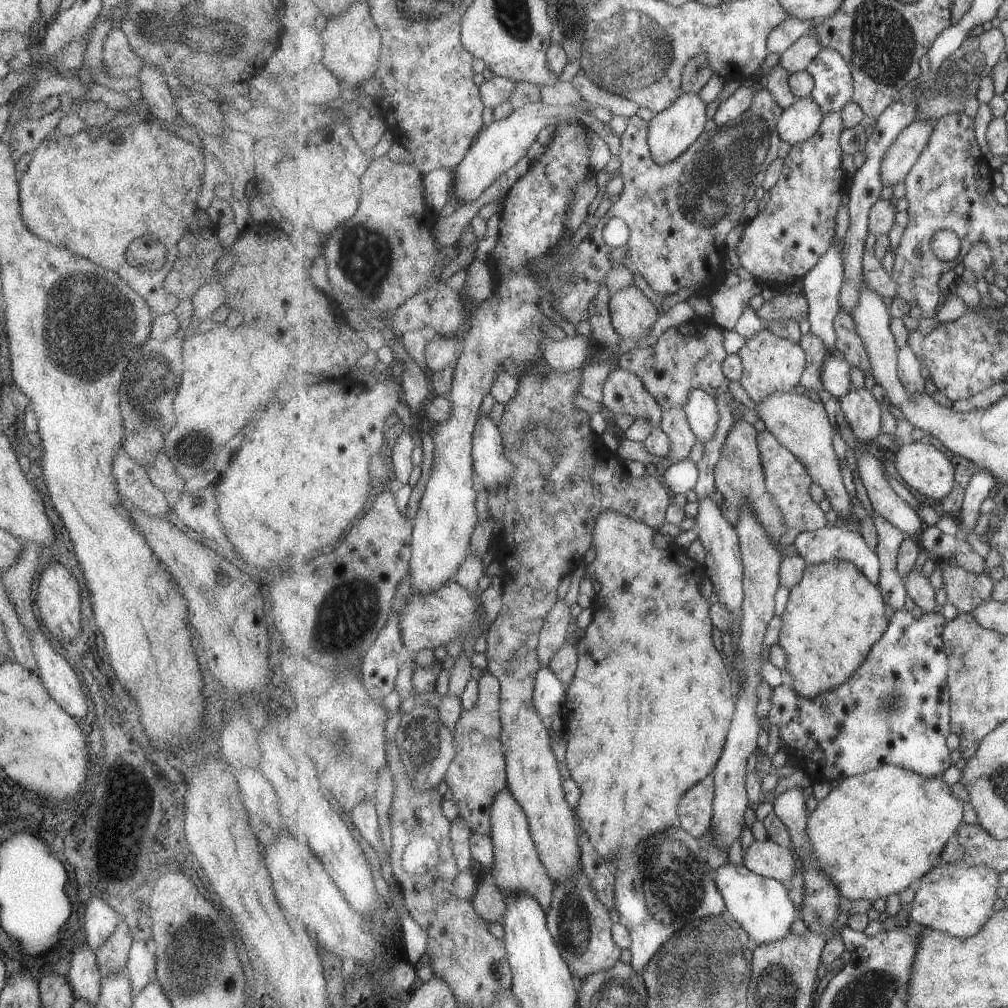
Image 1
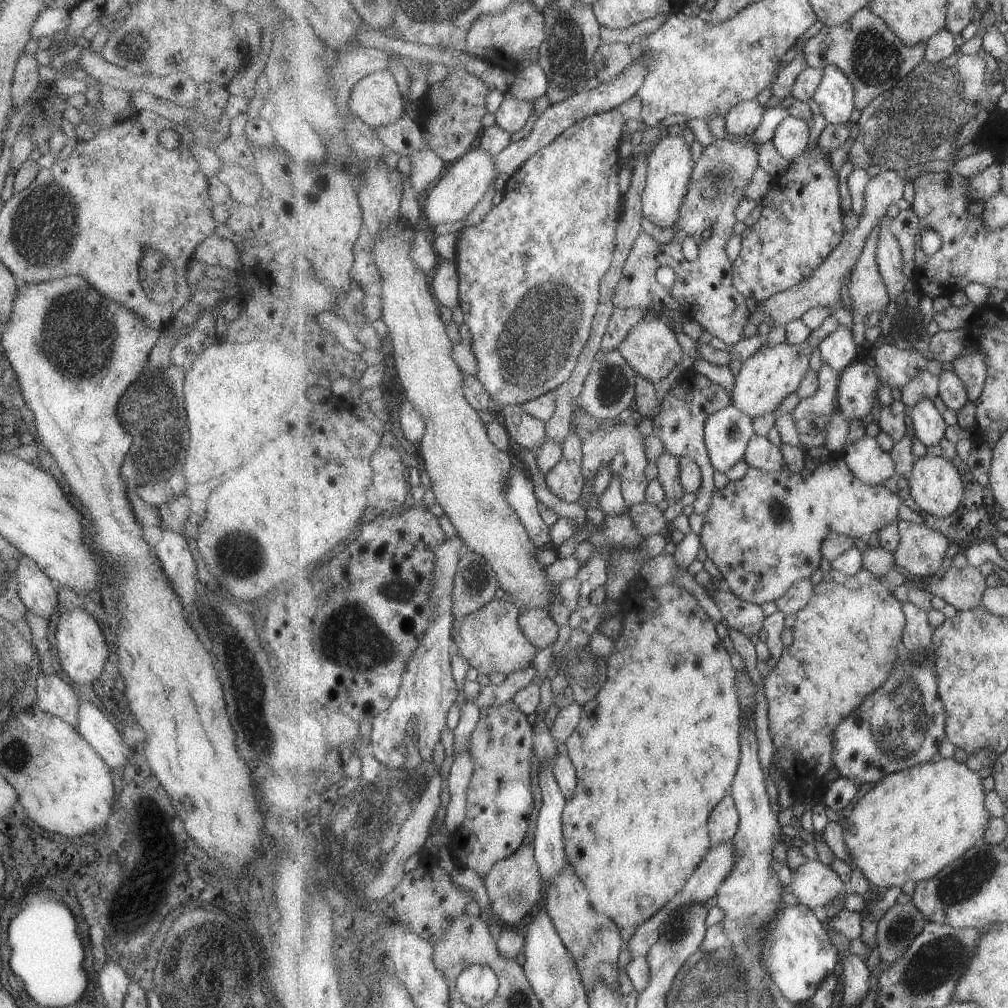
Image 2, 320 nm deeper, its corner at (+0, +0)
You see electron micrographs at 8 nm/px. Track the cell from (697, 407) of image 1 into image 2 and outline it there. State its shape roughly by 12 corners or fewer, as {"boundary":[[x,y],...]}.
{"boundary":[[735,405],[706,422],[713,466],[727,474],[755,436],[751,417]]}

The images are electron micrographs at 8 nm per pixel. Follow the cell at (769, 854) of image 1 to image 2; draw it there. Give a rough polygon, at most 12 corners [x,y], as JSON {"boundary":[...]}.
{"boundary":[[818,859],[792,873],[789,891],[813,910],[849,892]]}

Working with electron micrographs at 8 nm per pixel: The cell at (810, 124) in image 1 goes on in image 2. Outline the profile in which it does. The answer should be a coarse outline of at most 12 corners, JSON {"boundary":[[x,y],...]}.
{"boundary":[[789,115],[772,141],[791,161],[809,146],[811,128]]}

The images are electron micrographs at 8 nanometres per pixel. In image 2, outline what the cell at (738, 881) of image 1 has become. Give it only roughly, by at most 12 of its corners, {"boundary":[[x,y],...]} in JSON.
{"boundary":[[800,903],[778,911],[762,956],[785,1002],[810,1005],[839,952]]}

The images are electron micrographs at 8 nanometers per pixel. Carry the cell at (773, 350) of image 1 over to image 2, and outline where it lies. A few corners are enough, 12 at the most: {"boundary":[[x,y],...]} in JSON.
{"boundary":[[825,319],[803,344],[761,347],[743,362],[733,405],[773,414],[802,385],[815,347],[838,329]]}

